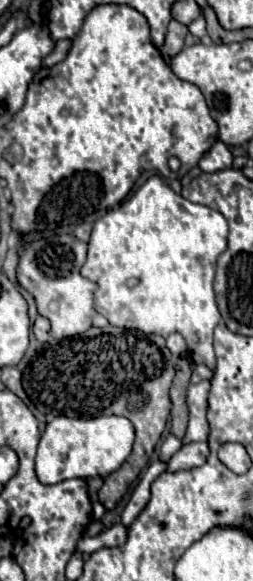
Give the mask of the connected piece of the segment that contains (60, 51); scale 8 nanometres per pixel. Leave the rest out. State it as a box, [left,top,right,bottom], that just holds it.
[42,39,72,66]

